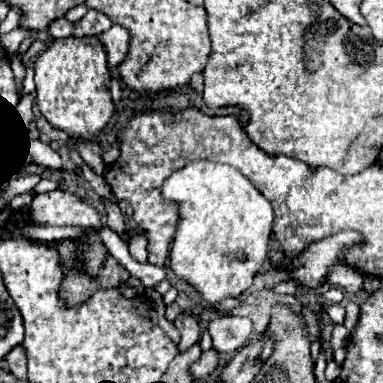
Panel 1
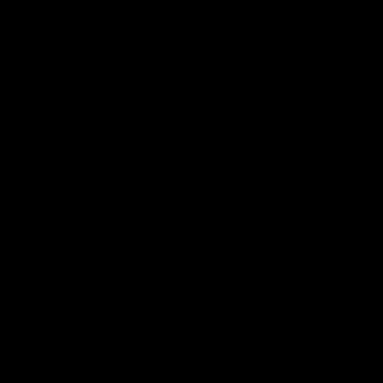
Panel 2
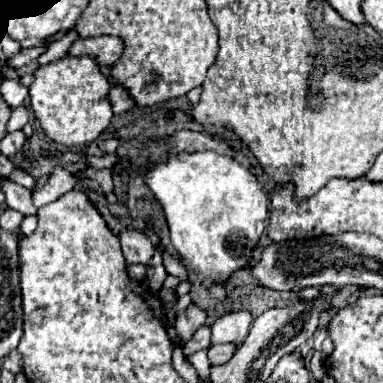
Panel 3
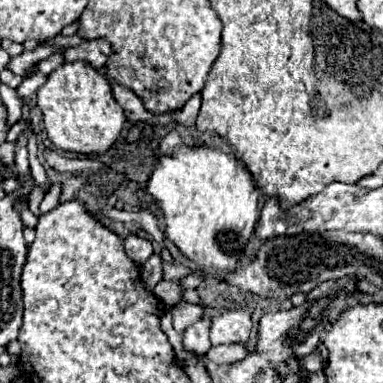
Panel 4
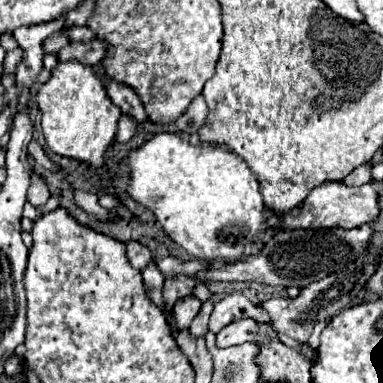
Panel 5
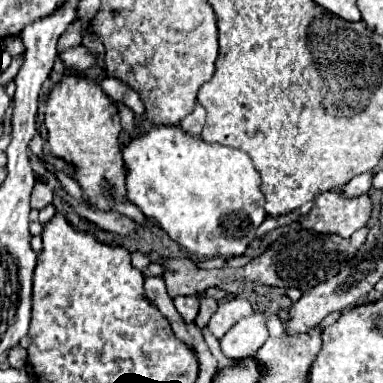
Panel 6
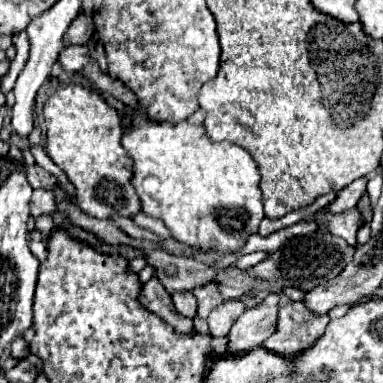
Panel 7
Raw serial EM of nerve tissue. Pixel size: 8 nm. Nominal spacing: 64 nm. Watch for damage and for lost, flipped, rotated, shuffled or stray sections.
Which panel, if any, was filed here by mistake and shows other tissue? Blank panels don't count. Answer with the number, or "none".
none

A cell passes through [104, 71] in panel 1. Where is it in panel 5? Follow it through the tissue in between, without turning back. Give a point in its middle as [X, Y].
[79, 122]

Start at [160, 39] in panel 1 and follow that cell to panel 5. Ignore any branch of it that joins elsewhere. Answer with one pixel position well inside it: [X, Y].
[167, 29]

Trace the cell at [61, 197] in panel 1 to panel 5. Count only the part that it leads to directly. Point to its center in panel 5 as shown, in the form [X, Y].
[98, 353]

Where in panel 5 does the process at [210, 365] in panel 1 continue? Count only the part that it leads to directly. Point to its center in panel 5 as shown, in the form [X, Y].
[236, 334]

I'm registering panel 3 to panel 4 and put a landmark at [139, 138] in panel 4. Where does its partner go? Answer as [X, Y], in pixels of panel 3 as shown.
[127, 133]

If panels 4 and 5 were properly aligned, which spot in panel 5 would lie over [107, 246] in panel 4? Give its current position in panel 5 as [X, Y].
[102, 247]

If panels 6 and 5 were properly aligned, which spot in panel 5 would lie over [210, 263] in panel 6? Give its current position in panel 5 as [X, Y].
[208, 262]

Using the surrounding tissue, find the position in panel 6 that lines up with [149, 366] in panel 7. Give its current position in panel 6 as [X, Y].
[149, 366]

